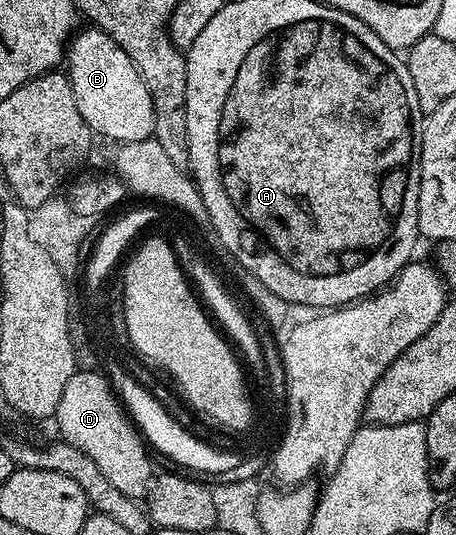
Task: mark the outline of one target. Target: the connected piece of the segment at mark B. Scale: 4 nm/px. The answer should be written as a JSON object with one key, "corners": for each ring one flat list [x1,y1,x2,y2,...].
{"corners":[[98,27,76,32,65,53,65,69,77,99,77,111,81,111,81,119,92,134,119,141,115,143,145,141,154,134,153,99,149,99,149,91,129,55,108,33]]}

